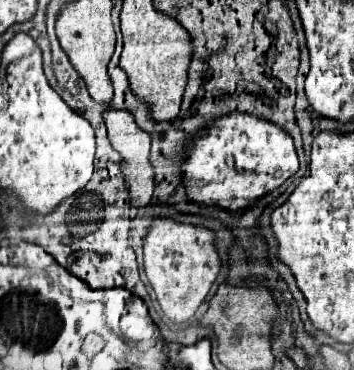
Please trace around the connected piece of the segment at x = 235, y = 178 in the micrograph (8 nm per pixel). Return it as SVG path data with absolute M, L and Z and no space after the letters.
M234 112L216 120L208 132L196 136L196 142L188 152L188 160L184 162L182 174L186 176L184 182L190 184L190 190L188 190L190 200L200 204L218 204L226 210L236 212L236 210L248 208L256 198L282 186L296 170L298 170L298 156L296 156L292 138L286 132L282 132L282 128L266 120L250 118L248 114Z

